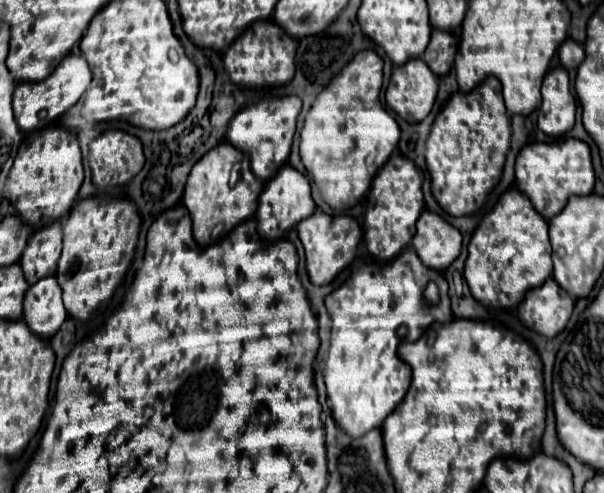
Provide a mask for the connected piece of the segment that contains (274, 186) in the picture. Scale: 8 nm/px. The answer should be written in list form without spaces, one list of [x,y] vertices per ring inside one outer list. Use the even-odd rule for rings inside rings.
[[[284,164],[278,170],[278,174],[266,184],[266,188],[260,196],[260,204],[256,210],[258,232],[260,232],[260,236],[264,234],[264,238],[268,238],[268,240],[278,240],[278,238],[282,238],[282,232],[288,232],[300,220],[304,220],[306,216],[312,216],[314,210],[316,210],[316,204],[310,196],[310,184],[308,184],[306,176],[300,174],[296,168],[292,168],[290,164]]]

